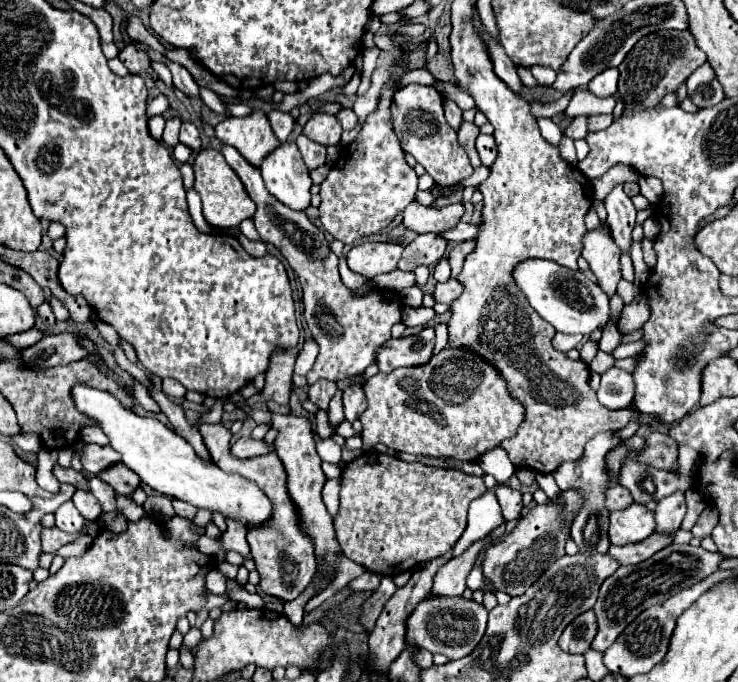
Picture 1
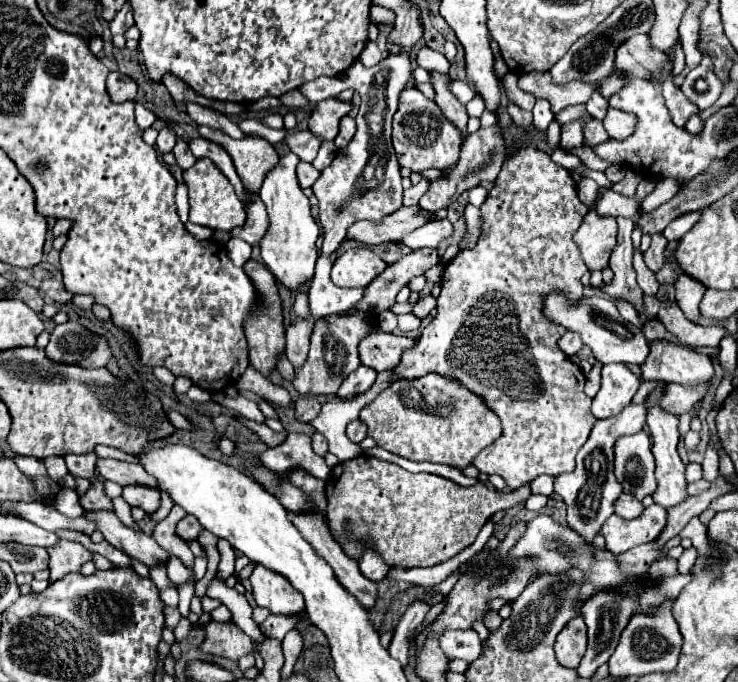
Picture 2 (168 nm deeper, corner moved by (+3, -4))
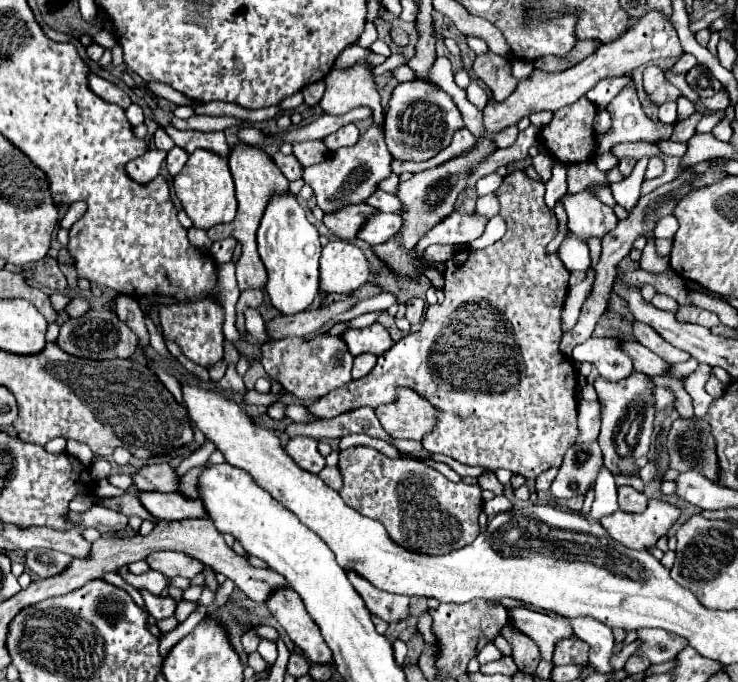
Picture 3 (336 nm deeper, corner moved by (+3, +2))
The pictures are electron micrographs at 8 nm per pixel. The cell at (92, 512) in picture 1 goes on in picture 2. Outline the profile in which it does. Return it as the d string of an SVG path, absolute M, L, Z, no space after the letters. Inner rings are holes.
M84 512L82 516L88 516L92 524L96 524L96 530L100 530L114 548L126 552L132 558L142 560L146 566L152 566L160 560L168 560L168 554L156 544L150 536L138 536L134 530L124 526L114 512Z

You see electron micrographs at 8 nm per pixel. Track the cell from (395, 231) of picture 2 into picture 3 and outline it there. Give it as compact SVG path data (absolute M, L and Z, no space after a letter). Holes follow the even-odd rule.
M368 204L344 206L344 210L336 210L336 214L324 214L322 222L334 236L342 240L352 240L370 212L374 212L374 208Z

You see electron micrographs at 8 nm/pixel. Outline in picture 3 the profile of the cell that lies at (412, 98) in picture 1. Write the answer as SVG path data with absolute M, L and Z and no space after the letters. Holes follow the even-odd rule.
M424 80L398 84L384 110L384 140L388 152L396 160L414 160L414 162L428 160L436 156L440 150L448 148L454 132L462 128L464 128L462 114L454 104L454 100L450 98L450 94Z

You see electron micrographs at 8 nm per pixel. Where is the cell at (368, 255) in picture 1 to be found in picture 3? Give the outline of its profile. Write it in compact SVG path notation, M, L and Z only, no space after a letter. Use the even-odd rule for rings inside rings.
M330 240L320 256L320 290L350 294L368 282L368 262L360 248L344 240Z

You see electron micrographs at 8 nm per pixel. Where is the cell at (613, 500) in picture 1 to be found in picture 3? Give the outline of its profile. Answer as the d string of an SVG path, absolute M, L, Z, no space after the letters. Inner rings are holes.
M630 486L618 488L618 506L622 512L644 512L646 504L648 504L648 498L642 492Z

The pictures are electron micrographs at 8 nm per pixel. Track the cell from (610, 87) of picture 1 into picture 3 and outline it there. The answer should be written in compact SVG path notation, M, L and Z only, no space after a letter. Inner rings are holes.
M598 110L598 114L596 114L596 122L594 122L594 130L596 130L596 134L606 134L606 132L610 130L610 124L612 124L610 114L608 114L606 110Z

